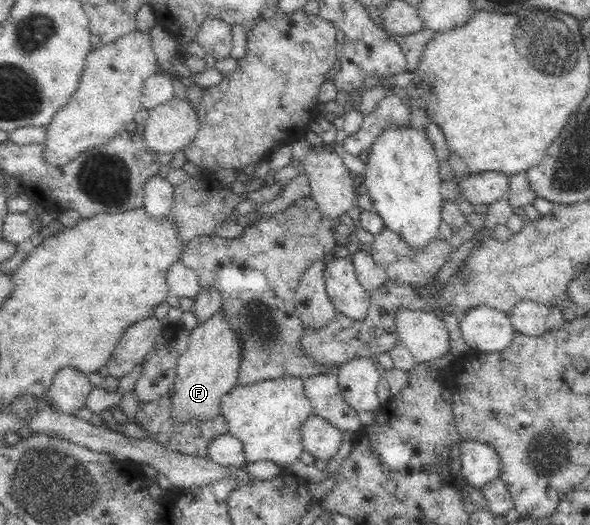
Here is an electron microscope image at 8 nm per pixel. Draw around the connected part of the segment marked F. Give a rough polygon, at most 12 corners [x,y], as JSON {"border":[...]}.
{"border":[[223,311],[190,330],[169,393],[176,422],[221,414],[241,337]]}

